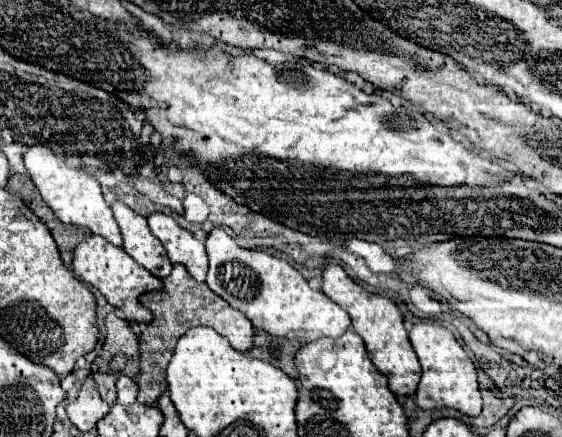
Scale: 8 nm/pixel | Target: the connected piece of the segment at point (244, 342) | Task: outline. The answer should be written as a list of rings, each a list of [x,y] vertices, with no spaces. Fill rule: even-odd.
[[[175,264],[173,272],[164,278],[163,282],[164,289],[161,289],[161,292],[149,292],[147,302],[149,304],[167,304],[167,322],[163,318],[155,318],[155,322],[147,324],[143,334],[139,336],[141,372],[137,376],[137,384],[139,384],[137,400],[145,406],[155,404],[157,398],[161,396],[161,392],[167,390],[165,368],[169,366],[169,360],[173,356],[173,348],[175,348],[177,340],[189,328],[193,328],[193,326],[211,326],[211,328],[215,328],[217,334],[225,336],[237,352],[251,350],[253,334],[255,334],[253,324],[249,322],[249,318],[243,312],[231,308],[223,298],[213,294],[205,282],[201,284],[201,282],[193,280],[193,276],[189,276],[189,272],[185,270],[183,264]],[[161,372],[163,372],[163,390],[161,390]]]

